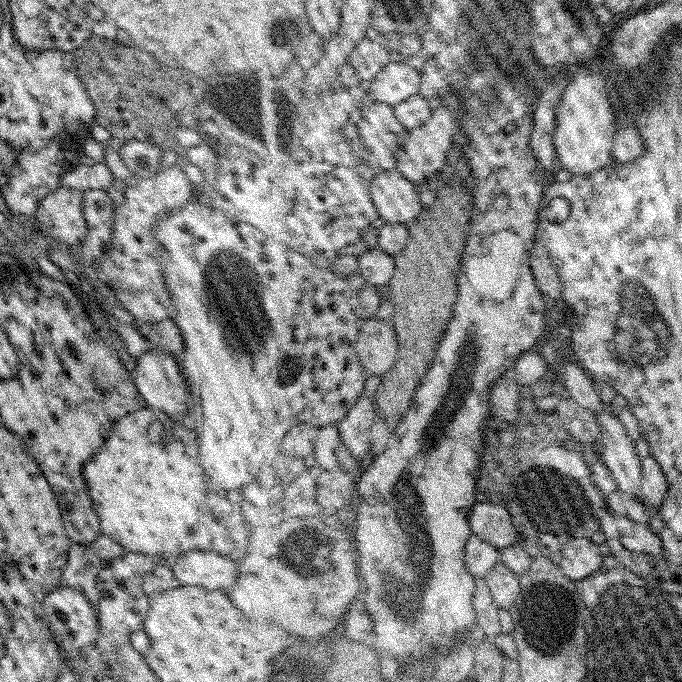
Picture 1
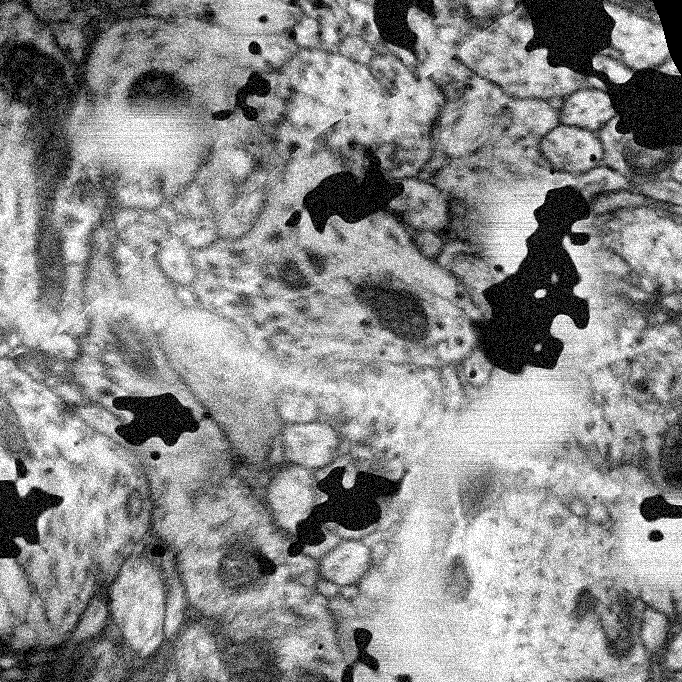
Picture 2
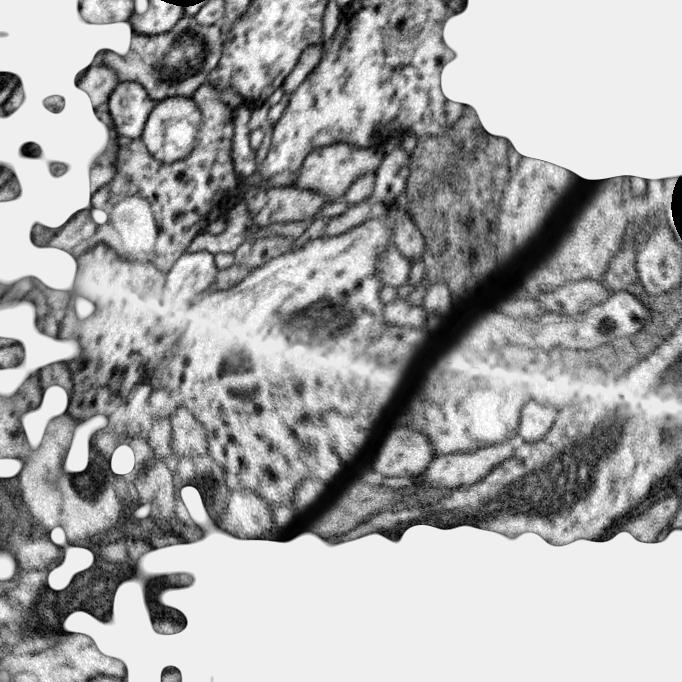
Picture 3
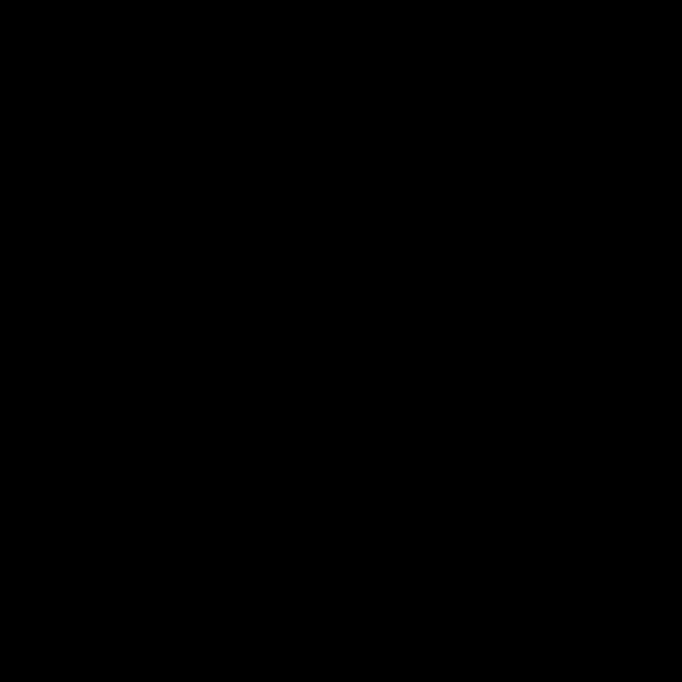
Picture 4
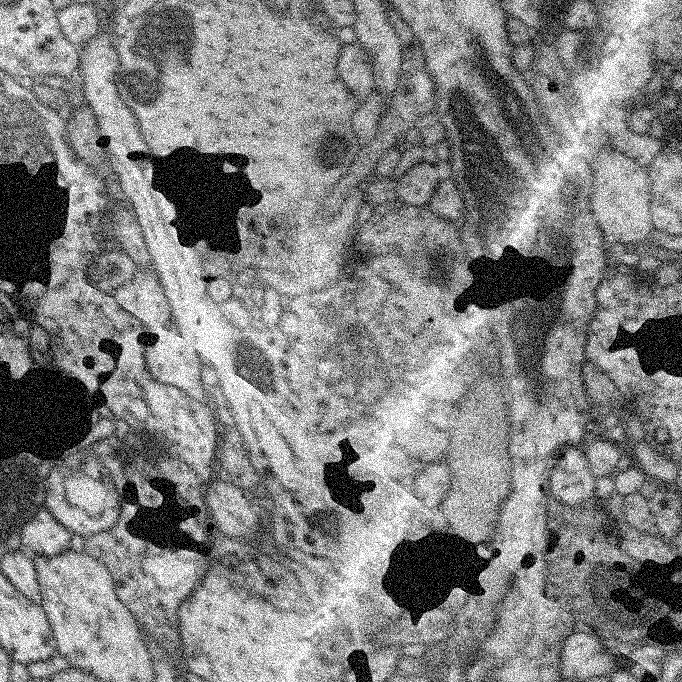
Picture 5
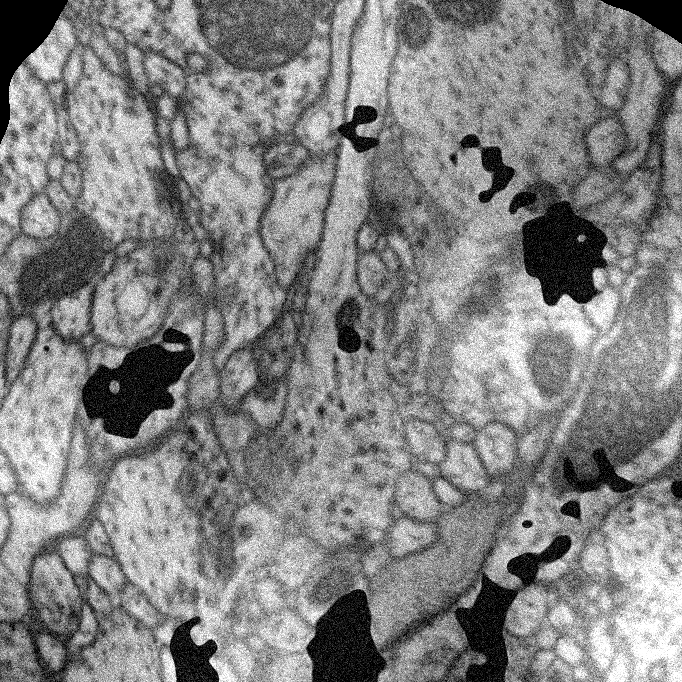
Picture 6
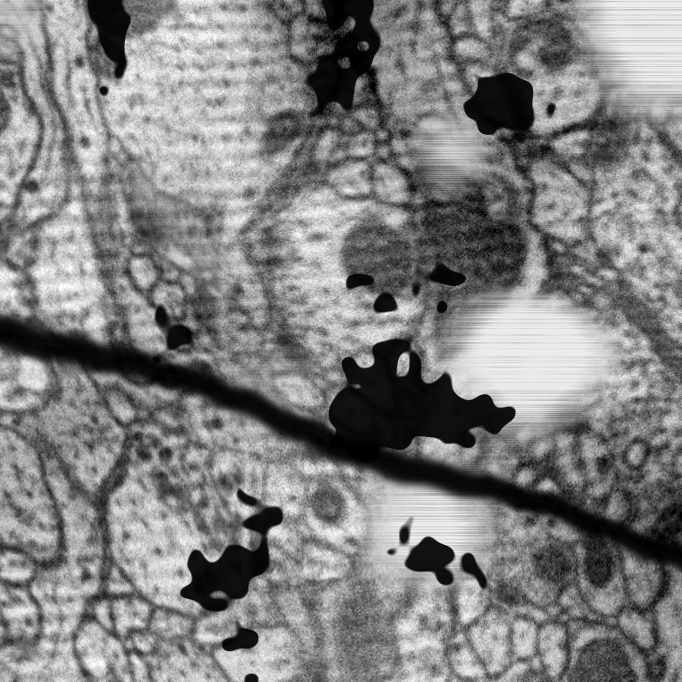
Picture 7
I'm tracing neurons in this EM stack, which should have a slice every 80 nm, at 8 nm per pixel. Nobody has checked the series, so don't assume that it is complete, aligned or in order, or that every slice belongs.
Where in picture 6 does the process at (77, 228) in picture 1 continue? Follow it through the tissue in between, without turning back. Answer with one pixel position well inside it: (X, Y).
(292, 224)

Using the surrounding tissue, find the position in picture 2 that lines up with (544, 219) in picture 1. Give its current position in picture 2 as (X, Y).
(143, 487)

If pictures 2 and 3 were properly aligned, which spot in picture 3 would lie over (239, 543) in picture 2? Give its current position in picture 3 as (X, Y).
(530, 496)

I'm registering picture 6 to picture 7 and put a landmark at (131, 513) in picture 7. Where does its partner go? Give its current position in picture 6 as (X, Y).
(140, 491)

